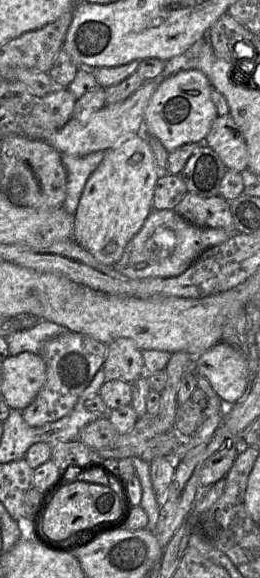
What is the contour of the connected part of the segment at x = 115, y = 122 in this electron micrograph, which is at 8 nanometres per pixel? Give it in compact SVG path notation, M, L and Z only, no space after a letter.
M163 71L155 78L145 83L126 100L105 105L89 115L86 119L70 118L59 131L50 131L35 125L35 119L29 115L17 115L23 136L48 143L61 154L70 156L84 156L96 151L107 151L117 147L123 141L136 136L140 124L144 120L145 110L149 101L163 80L172 76Z

